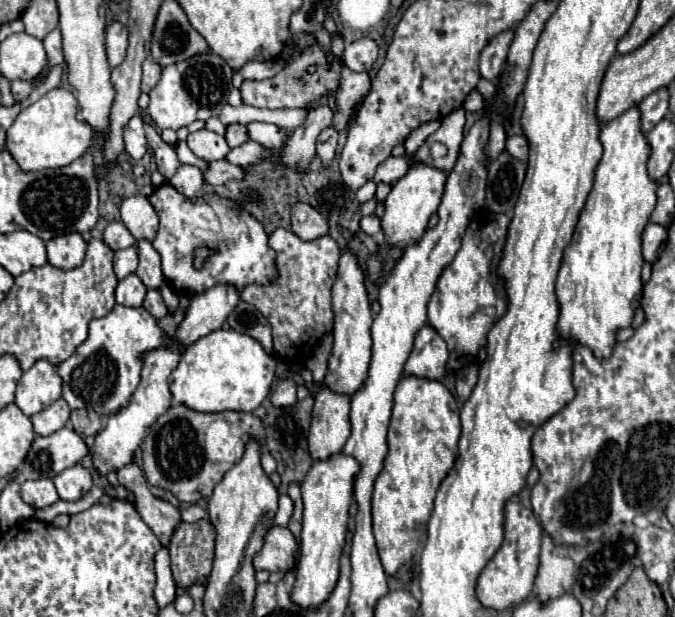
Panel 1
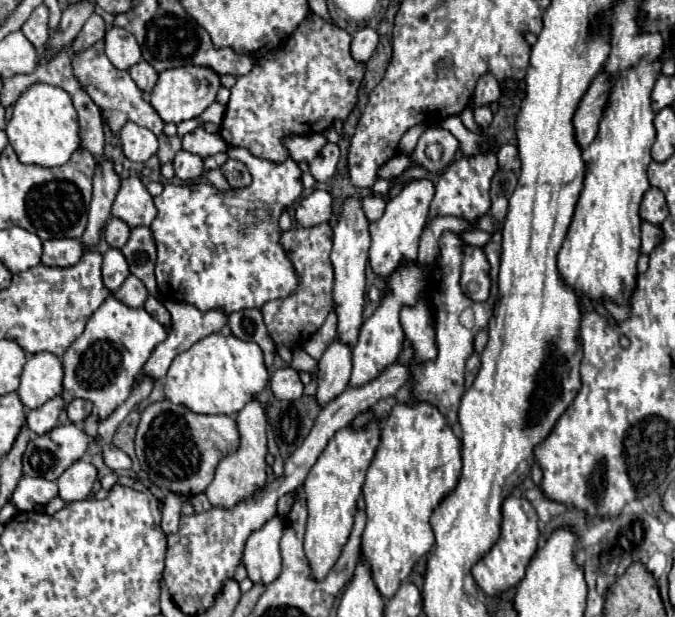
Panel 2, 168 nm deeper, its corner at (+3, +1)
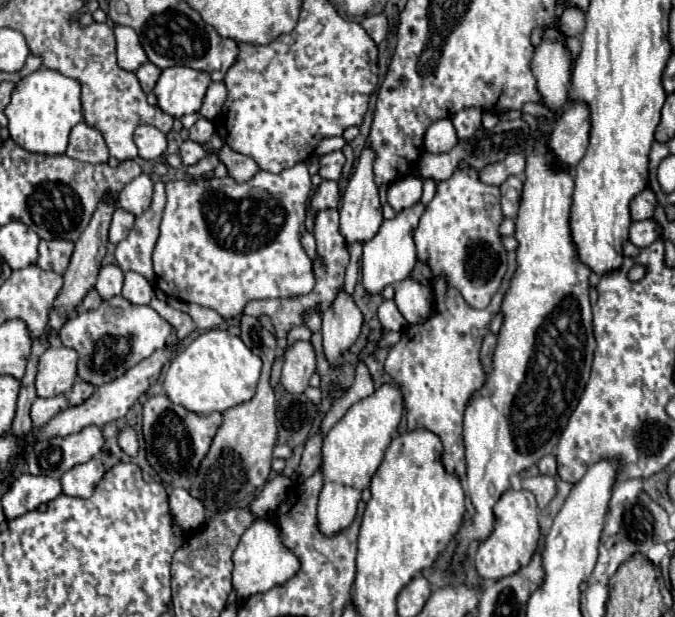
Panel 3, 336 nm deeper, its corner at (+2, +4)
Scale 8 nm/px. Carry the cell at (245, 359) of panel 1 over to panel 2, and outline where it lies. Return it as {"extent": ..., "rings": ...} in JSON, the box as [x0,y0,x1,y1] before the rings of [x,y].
{"extent":[164,333,268,415],"rings":[[[212,333],[172,361],[164,383],[164,395],[172,403],[184,405],[200,415],[236,415],[266,387],[266,383],[268,371],[256,343],[236,339],[234,335],[224,337]]]}

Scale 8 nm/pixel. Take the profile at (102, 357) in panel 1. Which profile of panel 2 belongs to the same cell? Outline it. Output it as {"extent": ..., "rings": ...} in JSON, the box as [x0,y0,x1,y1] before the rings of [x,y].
{"extent":[62,295,168,419],"rings":[[[108,295],[98,311],[90,317],[84,333],[68,347],[62,357],[66,403],[72,399],[90,399],[100,419],[106,419],[132,391],[132,383],[148,361],[152,349],[168,337],[164,325],[150,317],[144,309],[132,309],[114,295]]]}

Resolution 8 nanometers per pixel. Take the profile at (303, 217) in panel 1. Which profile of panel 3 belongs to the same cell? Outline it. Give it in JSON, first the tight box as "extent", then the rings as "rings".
{"extent":[309,182,339,212],"rings":[[[321,182],[321,186],[315,190],[315,194],[311,196],[309,204],[313,210],[321,212],[321,210],[327,210],[327,208],[337,208],[339,206],[339,188],[337,188],[337,182]]]}

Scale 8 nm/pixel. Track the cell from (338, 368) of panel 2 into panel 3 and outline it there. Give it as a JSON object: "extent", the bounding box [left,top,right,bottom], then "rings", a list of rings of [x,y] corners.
{"extent":[323,290,363,368],"rings":[[[343,290],[339,292],[333,306],[323,314],[323,352],[333,368],[343,366],[345,352],[359,338],[363,316]]]}

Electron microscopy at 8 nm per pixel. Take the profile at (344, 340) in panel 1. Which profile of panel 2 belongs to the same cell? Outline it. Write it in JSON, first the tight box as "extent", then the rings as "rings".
{"extent":[332,195,370,347],"rings":[[[352,195],[344,199],[338,223],[334,227],[334,247],[332,247],[332,265],[334,265],[334,303],[338,313],[338,337],[346,345],[354,347],[358,341],[358,331],[362,325],[362,309],[366,297],[366,263],[368,263],[368,247],[370,247],[370,221],[362,209],[362,197]]]}

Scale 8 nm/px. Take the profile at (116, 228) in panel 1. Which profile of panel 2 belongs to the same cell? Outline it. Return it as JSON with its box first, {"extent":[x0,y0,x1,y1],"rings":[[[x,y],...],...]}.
{"extent":[104,217,130,249],"rings":[[[112,217],[112,219],[108,221],[108,225],[104,227],[104,237],[106,237],[106,241],[108,241],[110,247],[122,249],[124,243],[128,241],[128,237],[130,237],[130,227],[128,227],[124,221]]]}

